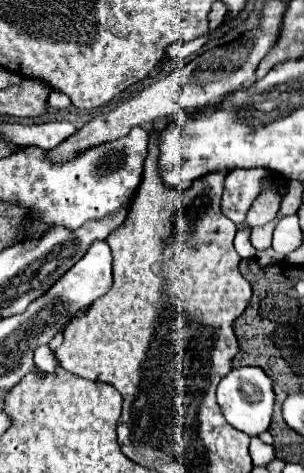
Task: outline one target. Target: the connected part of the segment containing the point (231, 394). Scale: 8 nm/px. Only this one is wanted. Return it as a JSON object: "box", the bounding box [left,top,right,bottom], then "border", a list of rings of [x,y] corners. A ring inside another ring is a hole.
{"box":[218,366,274,436],"border":[[[246,366],[232,370],[220,384],[218,384],[218,406],[222,408],[222,414],[226,420],[246,432],[248,436],[258,436],[260,432],[268,430],[270,418],[272,418],[272,408],[274,408],[274,390],[270,378],[264,374],[262,368],[256,366]]]}

